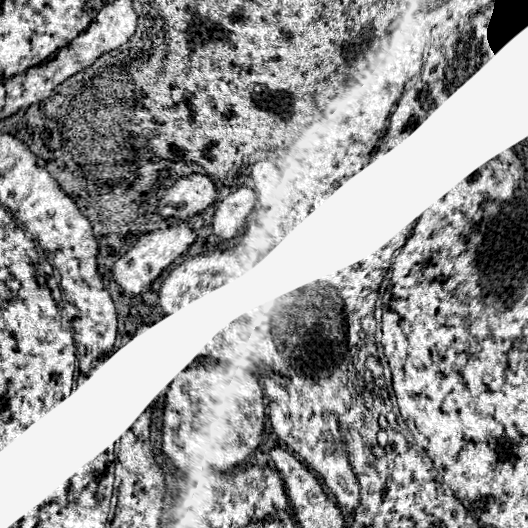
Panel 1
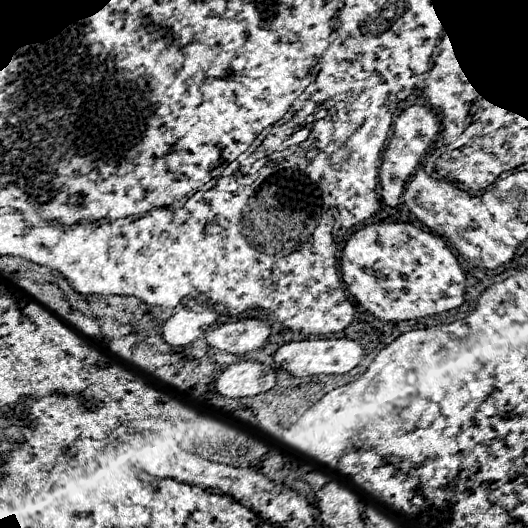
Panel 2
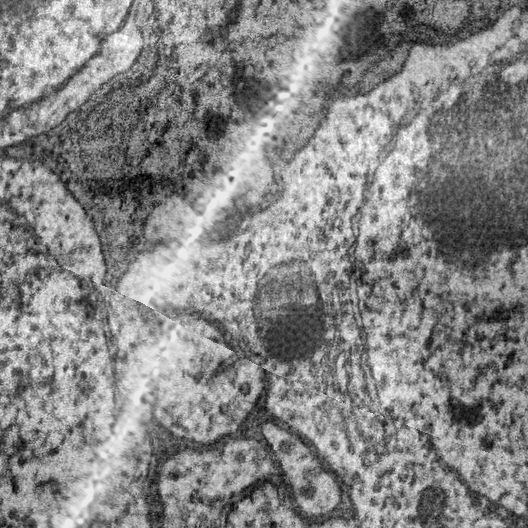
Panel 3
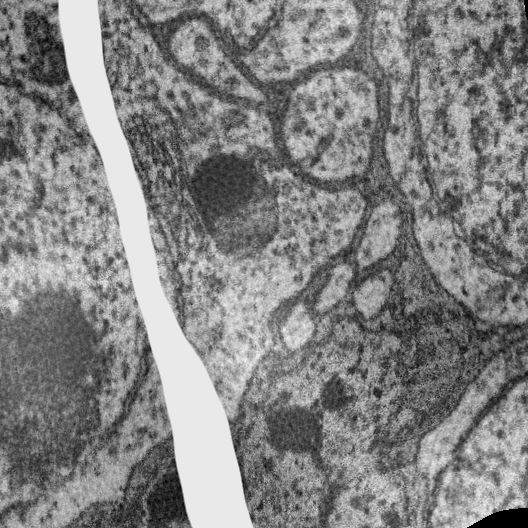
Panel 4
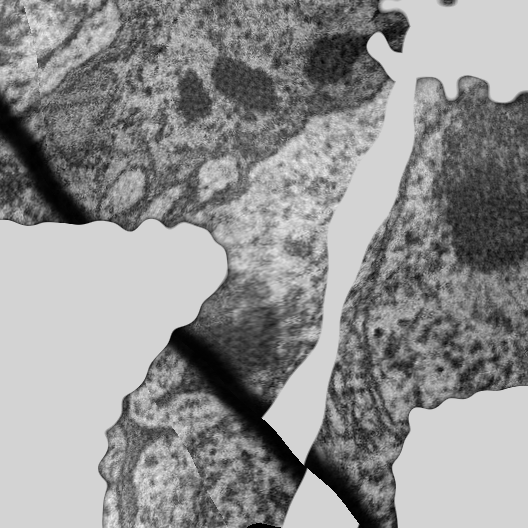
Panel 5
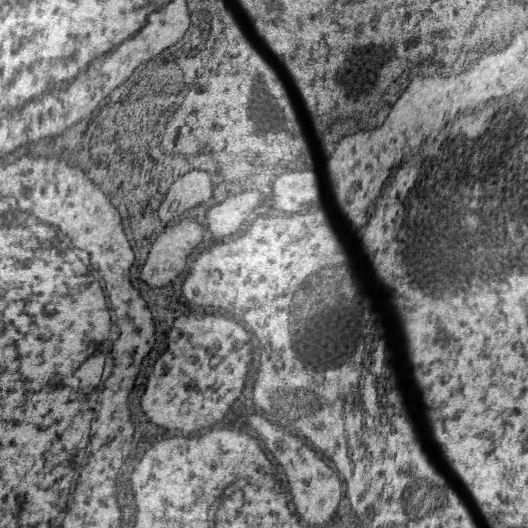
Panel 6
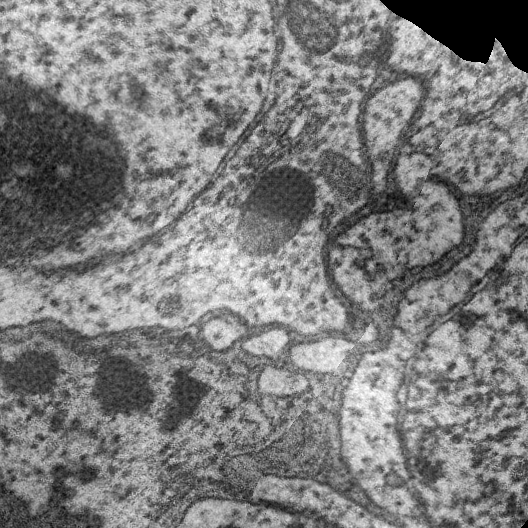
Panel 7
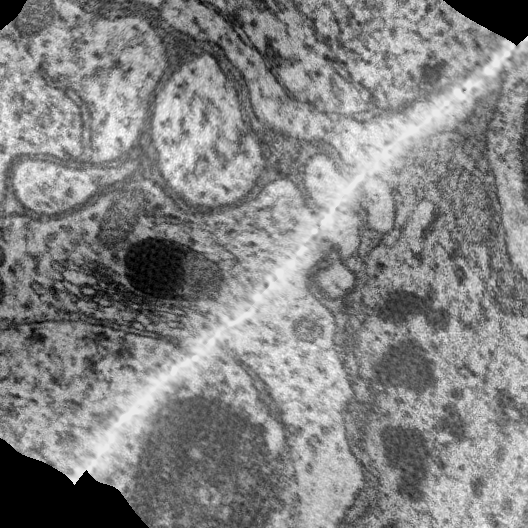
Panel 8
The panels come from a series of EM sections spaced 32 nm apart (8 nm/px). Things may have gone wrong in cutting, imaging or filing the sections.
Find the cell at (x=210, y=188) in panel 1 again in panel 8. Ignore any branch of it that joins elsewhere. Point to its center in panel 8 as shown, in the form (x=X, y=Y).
(x=378, y=198)

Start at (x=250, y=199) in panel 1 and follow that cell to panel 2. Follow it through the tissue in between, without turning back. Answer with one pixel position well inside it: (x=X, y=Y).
(x=244, y=336)

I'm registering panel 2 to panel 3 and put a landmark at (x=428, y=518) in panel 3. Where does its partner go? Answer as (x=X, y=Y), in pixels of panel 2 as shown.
(x=383, y=22)

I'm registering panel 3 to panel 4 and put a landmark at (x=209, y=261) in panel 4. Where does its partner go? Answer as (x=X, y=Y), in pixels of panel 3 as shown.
(x=325, y=262)

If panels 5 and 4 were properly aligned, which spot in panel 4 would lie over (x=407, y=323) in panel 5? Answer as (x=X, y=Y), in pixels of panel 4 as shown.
(x=100, y=238)

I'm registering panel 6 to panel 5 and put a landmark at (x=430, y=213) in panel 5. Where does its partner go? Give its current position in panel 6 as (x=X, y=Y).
(x=387, y=245)

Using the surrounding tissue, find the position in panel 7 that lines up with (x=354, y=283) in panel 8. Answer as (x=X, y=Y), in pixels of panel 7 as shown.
(x=216, y=352)

